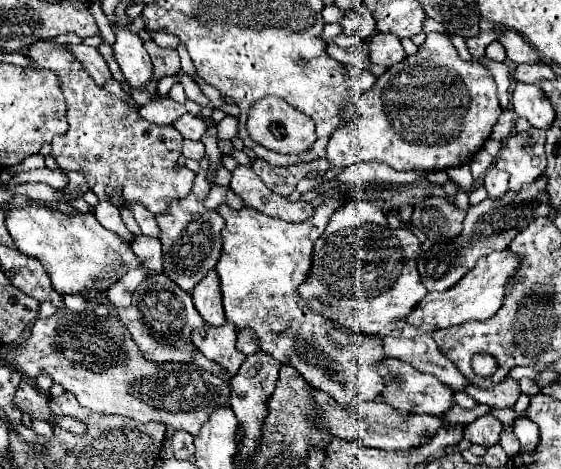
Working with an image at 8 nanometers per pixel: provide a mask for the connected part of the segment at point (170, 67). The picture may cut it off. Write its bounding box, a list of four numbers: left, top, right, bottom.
[146,40,180,82]

